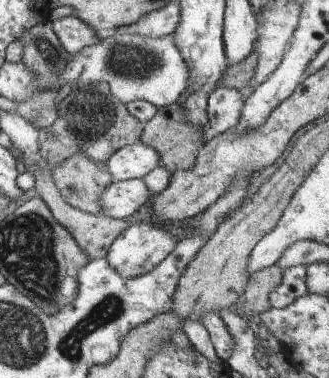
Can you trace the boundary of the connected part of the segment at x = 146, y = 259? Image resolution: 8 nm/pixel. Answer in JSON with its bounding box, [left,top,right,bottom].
[106,223,179,278]

